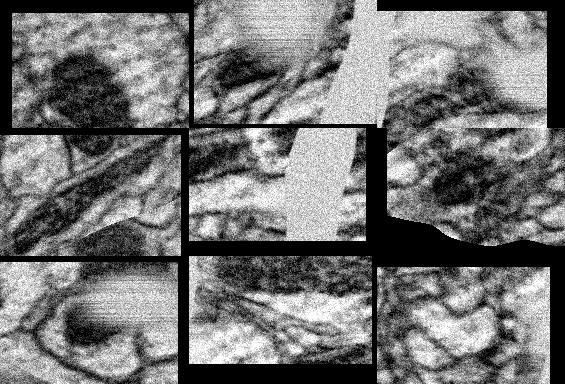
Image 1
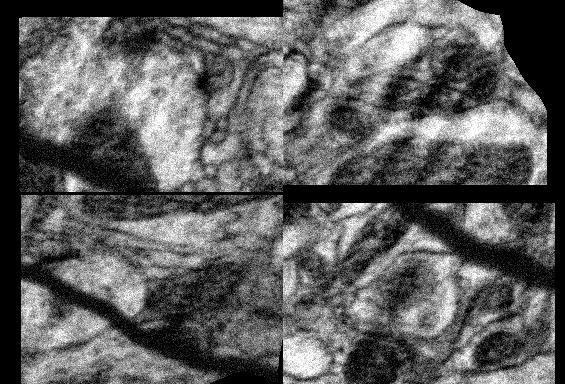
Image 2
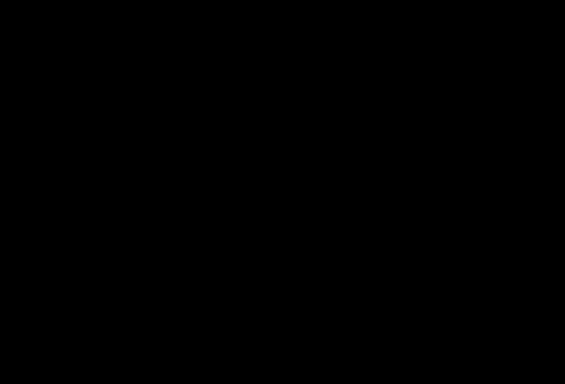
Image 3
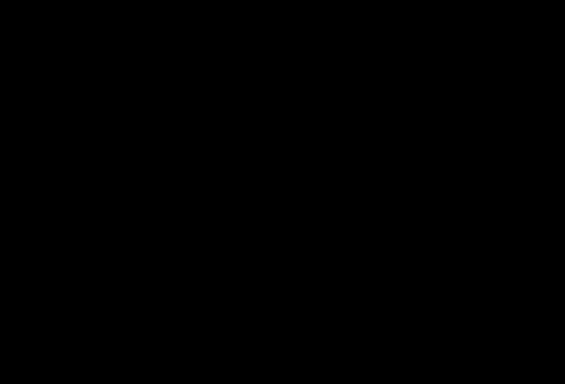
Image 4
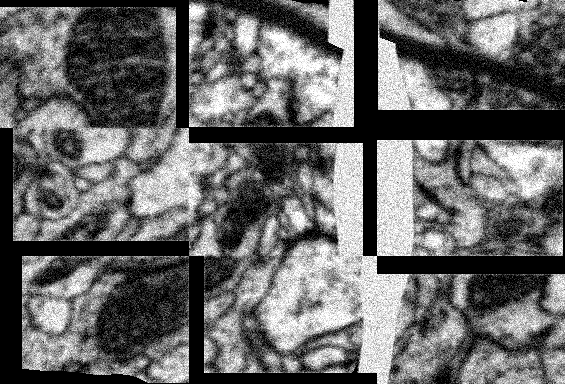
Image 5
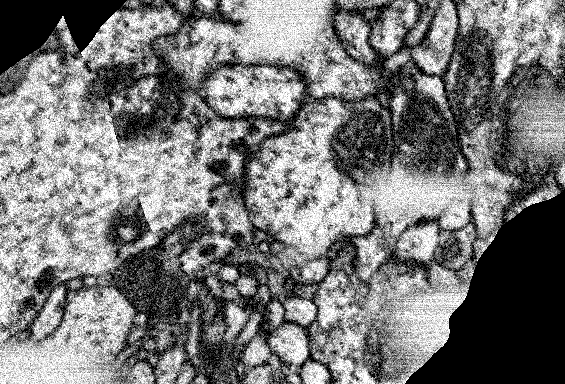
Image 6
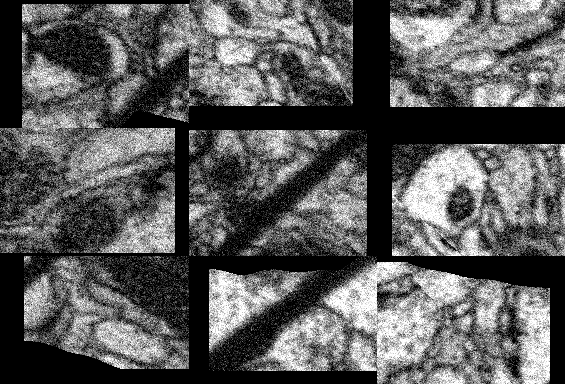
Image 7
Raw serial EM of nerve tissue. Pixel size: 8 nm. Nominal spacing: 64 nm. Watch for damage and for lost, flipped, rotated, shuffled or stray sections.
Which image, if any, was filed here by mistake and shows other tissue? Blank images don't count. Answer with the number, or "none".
6

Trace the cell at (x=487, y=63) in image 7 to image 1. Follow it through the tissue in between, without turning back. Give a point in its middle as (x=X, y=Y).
(x=305, y=338)

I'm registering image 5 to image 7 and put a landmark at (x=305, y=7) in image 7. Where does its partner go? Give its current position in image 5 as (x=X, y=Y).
(x=17, y=207)

